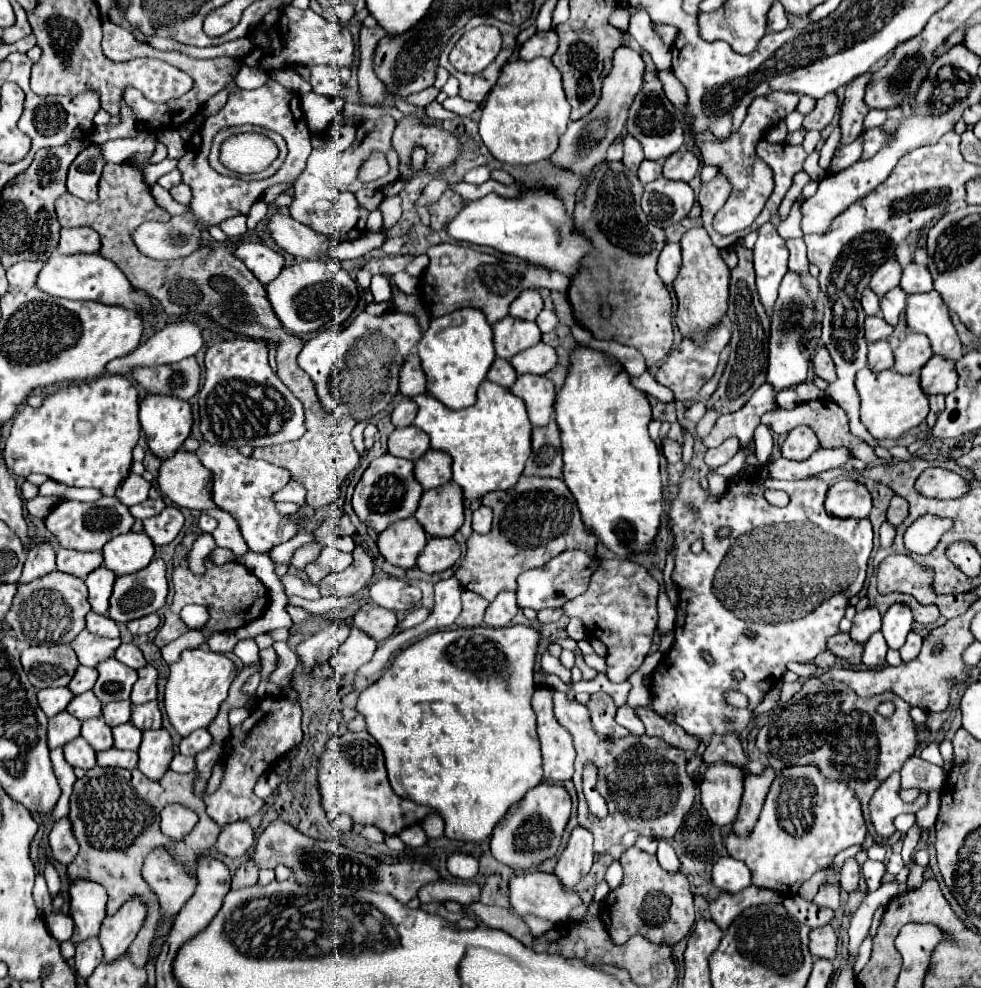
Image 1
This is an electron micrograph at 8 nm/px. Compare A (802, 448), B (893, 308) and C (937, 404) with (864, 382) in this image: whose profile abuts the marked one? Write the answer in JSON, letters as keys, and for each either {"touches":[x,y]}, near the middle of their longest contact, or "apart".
{"A":"apart","B":"apart","C":{"touches":[929,408]}}

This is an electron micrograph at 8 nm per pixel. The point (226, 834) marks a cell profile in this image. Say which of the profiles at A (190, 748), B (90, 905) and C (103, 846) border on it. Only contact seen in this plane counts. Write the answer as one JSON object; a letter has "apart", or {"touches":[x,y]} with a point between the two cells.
{"A":"apart","B":"apart","C":{"touches":[216,837]}}

